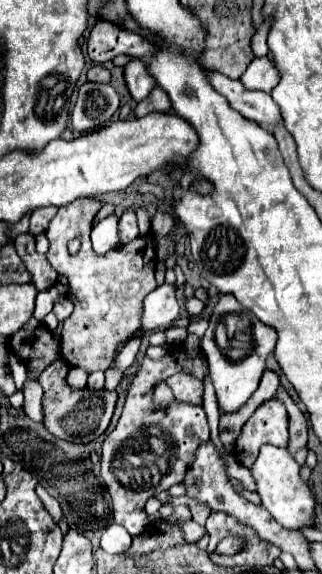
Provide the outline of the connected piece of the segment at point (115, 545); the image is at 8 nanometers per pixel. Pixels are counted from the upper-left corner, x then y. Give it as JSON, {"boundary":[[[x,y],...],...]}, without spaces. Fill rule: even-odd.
{"boundary":[[[110,524],[102,534],[100,546],[108,554],[122,554],[122,552],[126,552],[130,548],[130,542],[132,542],[132,536],[124,530],[124,526]]]}

